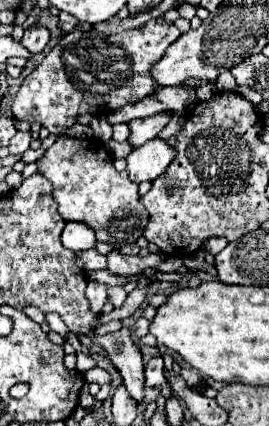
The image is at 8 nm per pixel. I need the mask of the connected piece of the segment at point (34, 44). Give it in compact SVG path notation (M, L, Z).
M33 25L31 29L25 31L23 39L21 39L21 45L29 51L29 53L41 53L45 49L45 45L49 43L49 31L45 31L43 27L37 27Z

